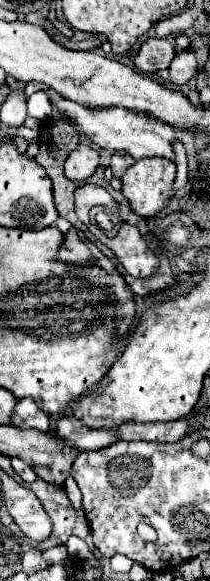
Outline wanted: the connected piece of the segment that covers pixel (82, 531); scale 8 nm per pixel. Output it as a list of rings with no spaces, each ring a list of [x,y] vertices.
[[[34,480],[32,484],[26,484],[42,502],[44,510],[48,512],[48,516],[52,518],[52,534],[50,538],[42,544],[42,548],[52,548],[52,546],[60,546],[68,540],[68,536],[78,536],[78,538],[86,538],[90,532],[90,526],[86,522],[84,516],[78,516],[76,510],[72,508],[64,486],[54,486],[54,484],[46,484],[44,480]]]

